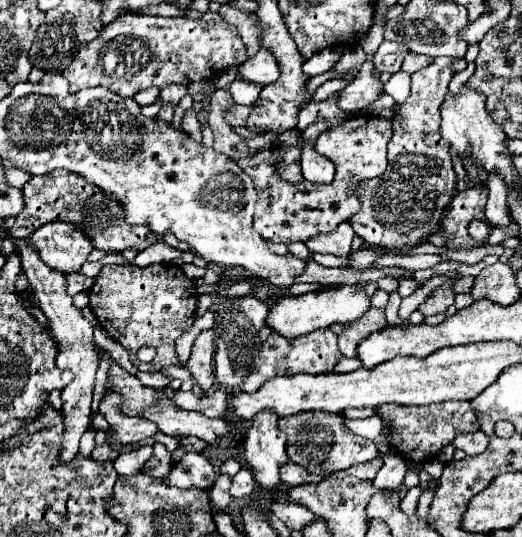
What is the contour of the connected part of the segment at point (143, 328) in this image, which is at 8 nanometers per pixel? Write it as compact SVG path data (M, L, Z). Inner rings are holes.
M134 264L104 266L90 288L90 308L100 326L130 352L132 364L142 372L160 372L168 366L182 366L176 354L176 338L192 328L196 304L196 284L182 272L182 268L172 264L150 264L146 268ZM142 346L156 348L156 358L148 364L140 362L136 356Z

